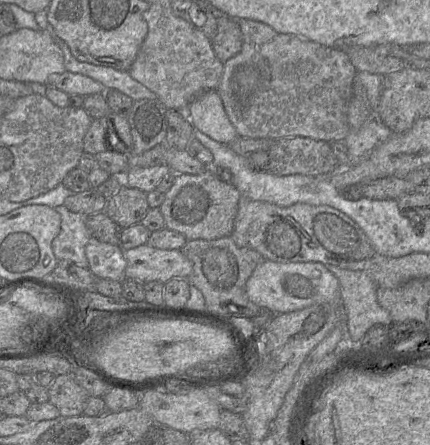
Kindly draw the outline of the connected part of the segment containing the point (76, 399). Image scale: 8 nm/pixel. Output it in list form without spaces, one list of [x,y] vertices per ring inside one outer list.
[[[72,373],[57,375],[48,387],[49,401],[56,406],[62,417],[83,414],[88,393],[75,380]]]

